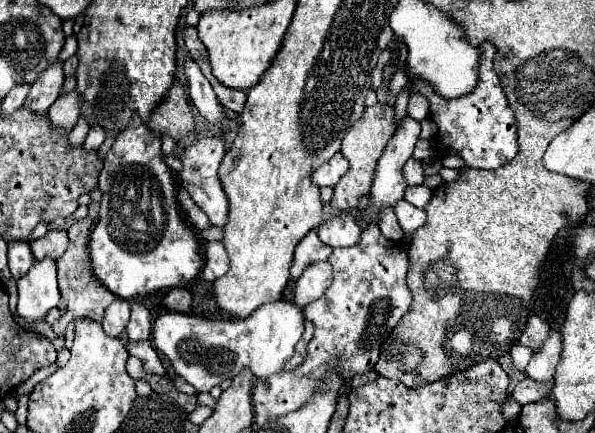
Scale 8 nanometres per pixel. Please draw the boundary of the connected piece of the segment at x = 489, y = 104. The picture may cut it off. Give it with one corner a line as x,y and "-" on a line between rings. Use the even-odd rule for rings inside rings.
483,41
479,45
479,81
471,93
459,99
439,97
439,93
433,91
431,83
423,79
417,79
413,83
413,91
427,97
431,107
431,119
437,123
437,137
433,141
437,153
455,153
467,163
467,167
473,169
499,169
517,155
517,127
509,103
503,95
499,77
493,71
495,51
495,45
489,41

